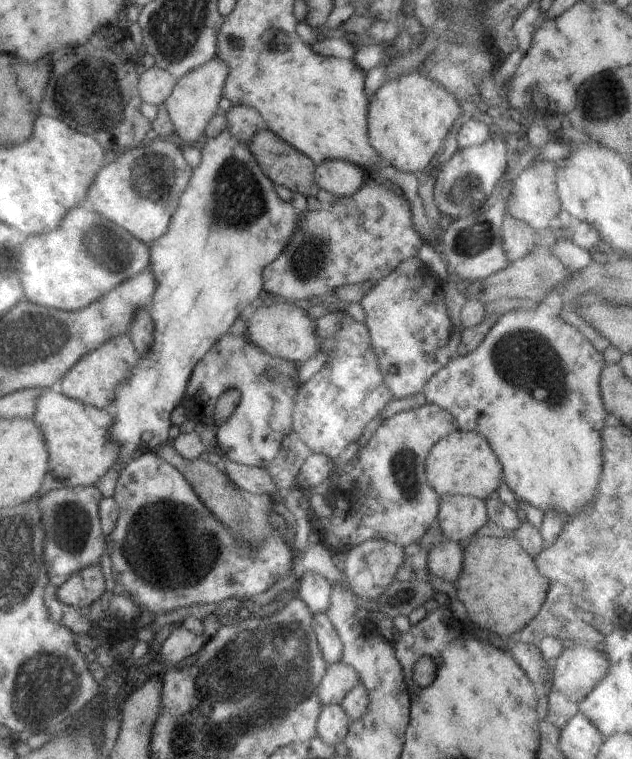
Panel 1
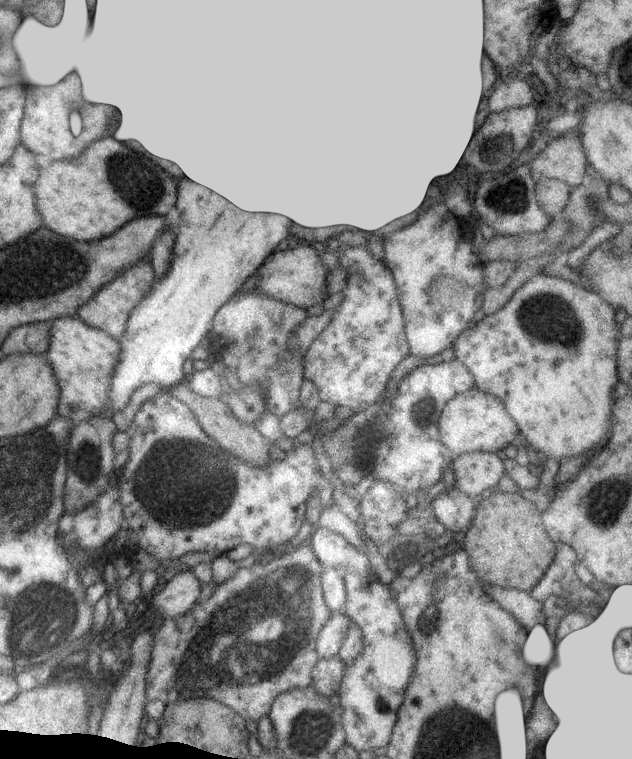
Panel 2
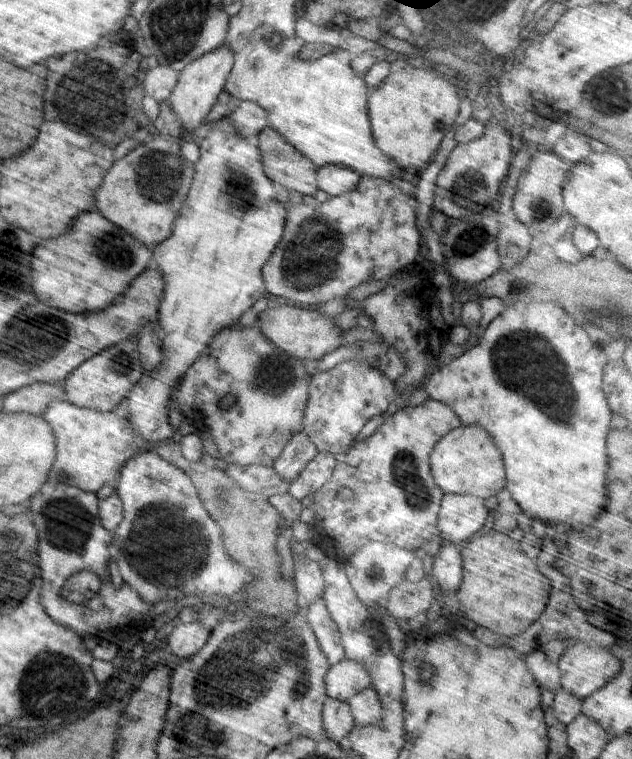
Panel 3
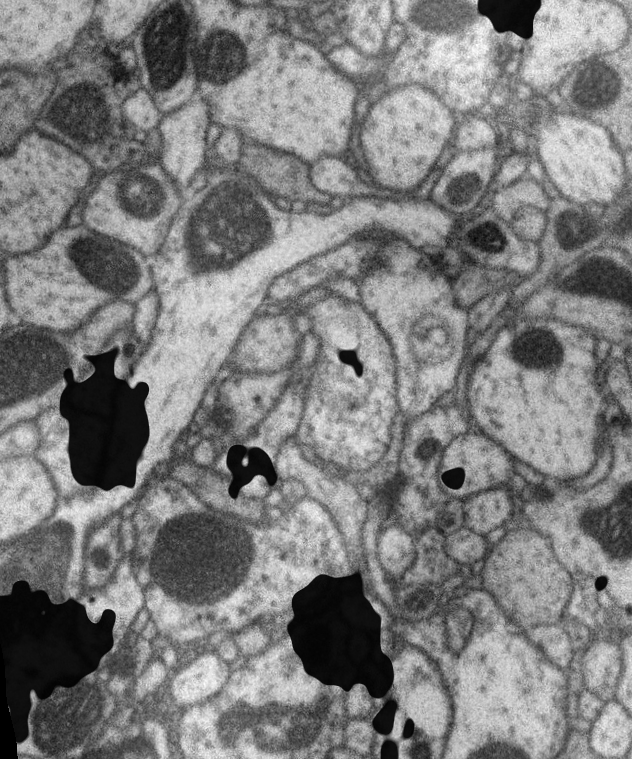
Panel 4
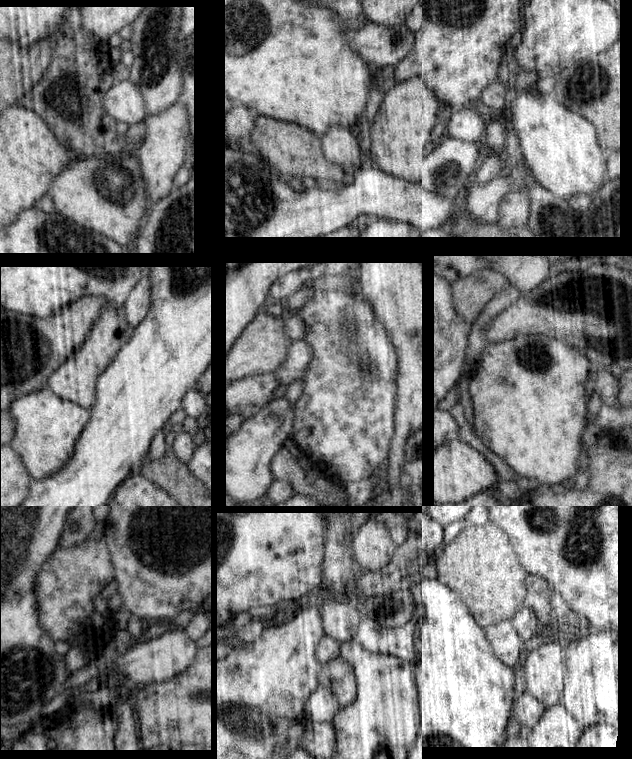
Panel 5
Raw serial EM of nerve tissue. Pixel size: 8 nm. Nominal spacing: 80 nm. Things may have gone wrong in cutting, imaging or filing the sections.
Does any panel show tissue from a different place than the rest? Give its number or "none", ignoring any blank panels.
none

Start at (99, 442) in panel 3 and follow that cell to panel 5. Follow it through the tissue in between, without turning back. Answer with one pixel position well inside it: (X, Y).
(46, 429)

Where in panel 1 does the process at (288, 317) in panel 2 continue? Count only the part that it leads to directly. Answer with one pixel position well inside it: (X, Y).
(252, 435)

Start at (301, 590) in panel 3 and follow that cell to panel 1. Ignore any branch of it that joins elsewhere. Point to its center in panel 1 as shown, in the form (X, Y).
(314, 591)

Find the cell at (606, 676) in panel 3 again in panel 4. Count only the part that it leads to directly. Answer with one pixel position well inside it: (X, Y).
(601, 664)

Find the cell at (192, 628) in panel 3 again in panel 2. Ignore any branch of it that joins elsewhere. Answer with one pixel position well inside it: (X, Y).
(181, 593)

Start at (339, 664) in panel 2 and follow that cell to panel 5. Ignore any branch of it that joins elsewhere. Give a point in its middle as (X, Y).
(319, 739)

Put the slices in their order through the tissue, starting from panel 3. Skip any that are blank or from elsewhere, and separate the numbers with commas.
3, 1, 2, 4, 5

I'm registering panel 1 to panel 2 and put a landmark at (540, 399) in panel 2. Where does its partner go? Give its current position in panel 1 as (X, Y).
(521, 439)

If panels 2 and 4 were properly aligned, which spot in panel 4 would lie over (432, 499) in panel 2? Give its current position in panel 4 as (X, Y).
(445, 543)

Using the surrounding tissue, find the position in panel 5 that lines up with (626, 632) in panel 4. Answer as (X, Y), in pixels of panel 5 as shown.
(578, 633)

